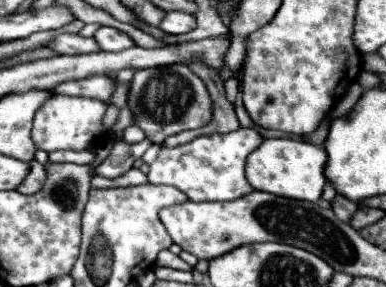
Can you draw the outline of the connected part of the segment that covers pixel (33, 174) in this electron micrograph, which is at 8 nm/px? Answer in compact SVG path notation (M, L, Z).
M32 160L30 162L30 170L26 174L26 178L22 180L22 184L16 188L20 194L32 194L38 192L38 188L42 188L42 180L46 180L46 170L40 162Z

